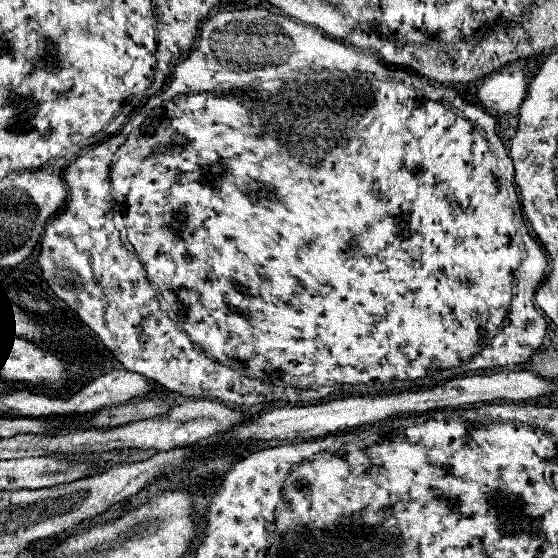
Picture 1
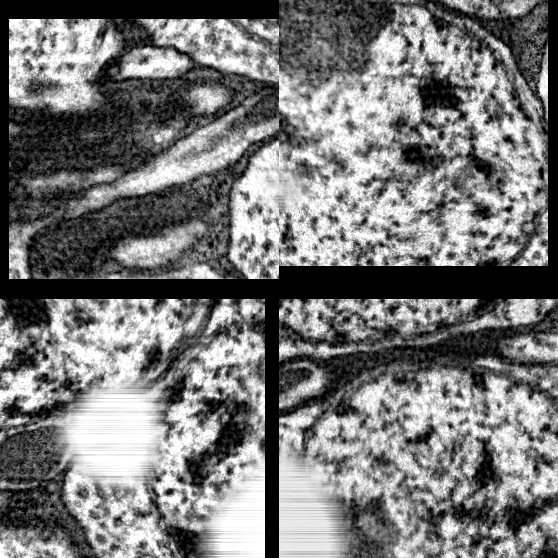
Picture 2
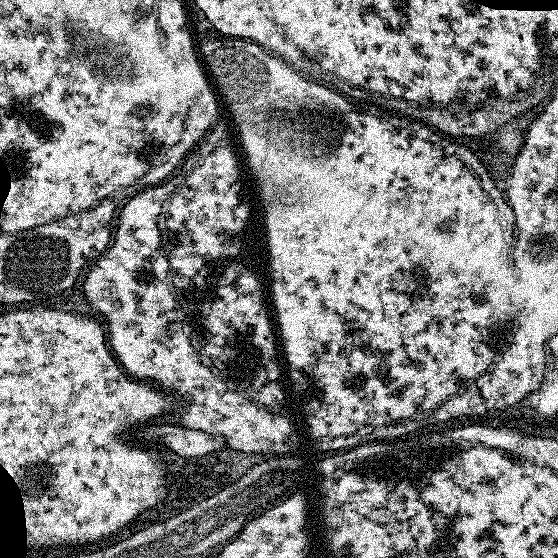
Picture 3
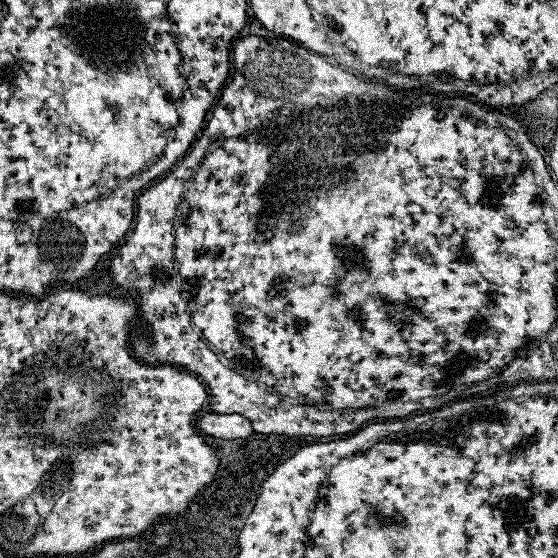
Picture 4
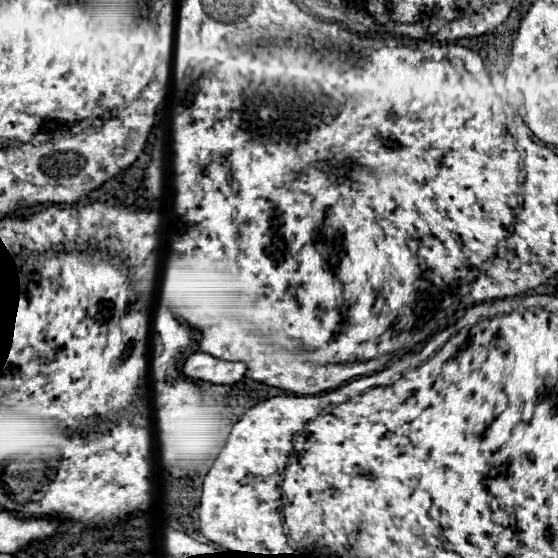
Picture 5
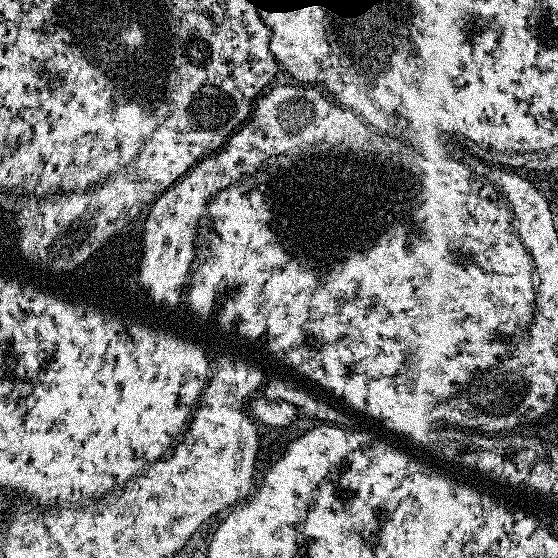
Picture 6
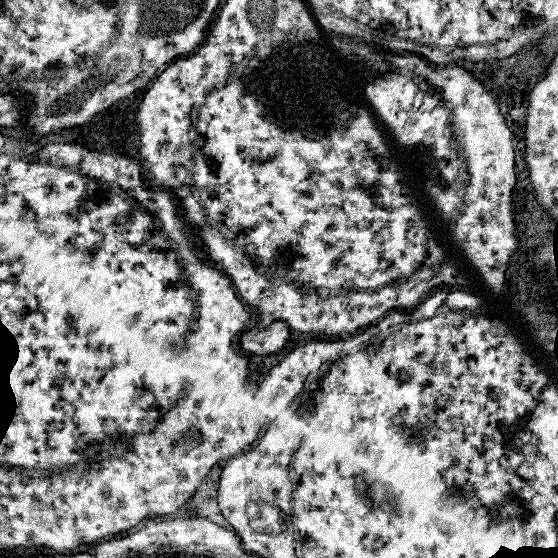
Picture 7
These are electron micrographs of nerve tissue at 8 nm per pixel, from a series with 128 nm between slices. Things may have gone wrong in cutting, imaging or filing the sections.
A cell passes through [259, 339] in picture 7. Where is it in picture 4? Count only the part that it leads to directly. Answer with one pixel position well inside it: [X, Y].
[224, 427]

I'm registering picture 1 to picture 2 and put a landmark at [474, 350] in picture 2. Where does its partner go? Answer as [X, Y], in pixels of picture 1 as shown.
[473, 394]

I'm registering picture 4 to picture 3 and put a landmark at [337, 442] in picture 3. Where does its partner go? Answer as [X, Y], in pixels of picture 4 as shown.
[400, 411]

